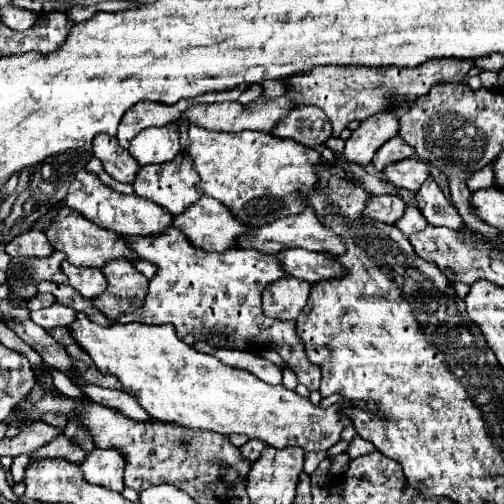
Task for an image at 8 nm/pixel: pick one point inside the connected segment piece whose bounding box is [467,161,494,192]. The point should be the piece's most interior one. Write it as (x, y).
(483, 178)

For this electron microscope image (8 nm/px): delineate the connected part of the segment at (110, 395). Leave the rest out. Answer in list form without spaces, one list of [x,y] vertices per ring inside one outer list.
[[[86,384],[80,388],[92,402],[108,406],[108,408],[132,418],[134,422],[150,422],[152,420],[150,414],[146,414],[146,410],[142,410],[142,406],[138,406],[138,402],[134,402],[134,398],[130,398],[130,394],[126,394],[122,390],[102,388],[98,384]]]

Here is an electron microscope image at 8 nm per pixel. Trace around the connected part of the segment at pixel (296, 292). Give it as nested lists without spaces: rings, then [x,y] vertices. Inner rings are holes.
[[[278,278],[270,282],[262,292],[262,306],[268,318],[296,320],[306,306],[310,294],[310,282],[298,278]]]

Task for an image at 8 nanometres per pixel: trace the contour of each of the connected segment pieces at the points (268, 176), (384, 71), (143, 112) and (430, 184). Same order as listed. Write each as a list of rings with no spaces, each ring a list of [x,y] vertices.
[[[202,126],[188,128],[188,154],[200,176],[198,190],[222,202],[244,226],[262,226],[278,218],[298,214],[306,200],[298,192],[312,190],[318,176],[314,164],[322,156],[294,140],[282,140],[264,132],[212,132]]]
[[[436,58],[414,68],[368,68],[368,66],[320,66],[306,74],[292,76],[288,94],[296,104],[314,104],[326,112],[332,122],[334,136],[338,136],[352,120],[366,120],[372,114],[378,114],[386,108],[386,102],[392,100],[392,94],[404,94],[418,98],[438,82],[464,82],[466,74],[474,68],[474,60],[458,58]]]
[[[186,100],[174,104],[174,106],[164,106],[156,102],[138,102],[132,106],[124,116],[118,126],[118,142],[122,148],[130,146],[130,140],[144,128],[150,126],[164,126],[168,122],[174,122],[178,114],[184,114],[186,110]]]
[[[428,178],[416,192],[416,206],[432,226],[446,226],[452,230],[462,228],[462,218],[458,218],[458,210],[442,194],[442,190],[432,178]]]

